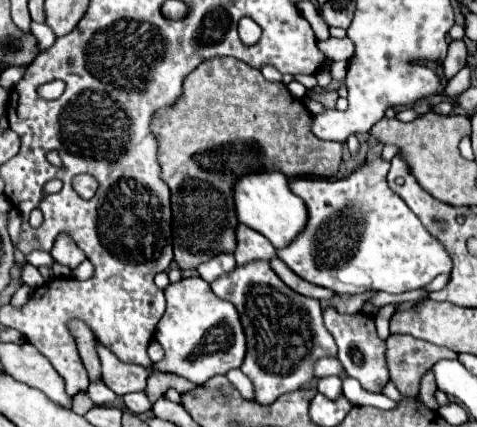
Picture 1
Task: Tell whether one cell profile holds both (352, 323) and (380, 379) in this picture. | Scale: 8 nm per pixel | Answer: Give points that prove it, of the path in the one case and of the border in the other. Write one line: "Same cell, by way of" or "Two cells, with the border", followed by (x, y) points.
Same cell, by way of (368, 351)

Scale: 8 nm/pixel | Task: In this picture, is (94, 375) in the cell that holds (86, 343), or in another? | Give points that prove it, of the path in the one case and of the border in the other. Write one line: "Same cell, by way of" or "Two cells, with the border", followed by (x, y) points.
Same cell, by way of (90, 359)

